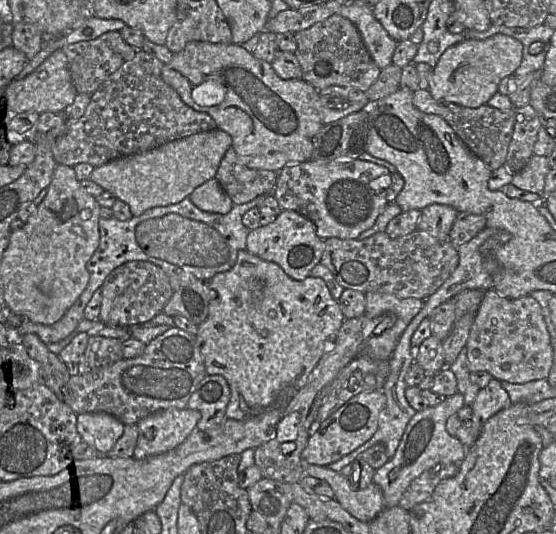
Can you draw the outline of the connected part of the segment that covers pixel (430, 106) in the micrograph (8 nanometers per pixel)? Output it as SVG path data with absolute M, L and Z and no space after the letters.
M418 89L413 92L413 104L424 113L441 116L459 139L492 172L504 165L515 123L516 110L514 107L509 110L500 110L486 104L477 108L465 107L445 100L436 100L426 89Z

